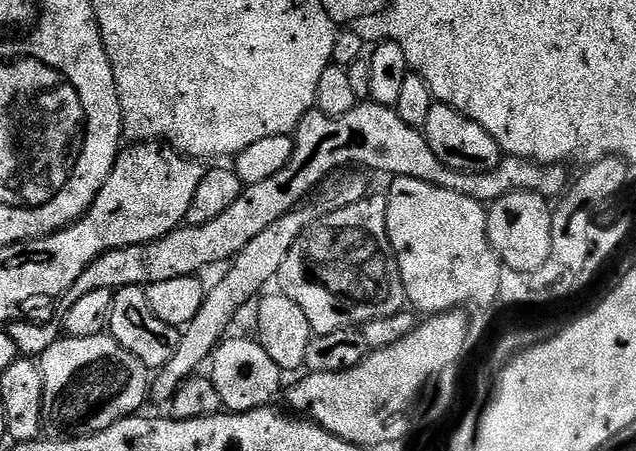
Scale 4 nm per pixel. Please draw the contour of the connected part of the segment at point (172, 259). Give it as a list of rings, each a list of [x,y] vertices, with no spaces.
[[[357,103],[353,107],[353,111],[336,117],[330,117],[318,111],[306,113],[294,131],[293,140],[295,143],[293,155],[284,169],[277,171],[277,175],[273,175],[273,179],[264,179],[261,183],[246,186],[242,195],[237,199],[237,203],[233,203],[233,207],[228,207],[223,214],[217,215],[217,219],[213,219],[213,223],[205,223],[204,225],[184,224],[182,227],[173,230],[169,235],[165,235],[160,241],[151,241],[148,245],[134,245],[128,249],[110,249],[102,253],[97,260],[89,263],[89,267],[85,267],[85,271],[81,271],[77,283],[73,283],[70,291],[63,294],[61,298],[62,308],[66,310],[73,307],[73,303],[78,303],[83,296],[90,295],[92,291],[101,291],[102,289],[114,291],[124,289],[126,285],[146,287],[153,283],[161,283],[165,279],[193,277],[202,274],[202,269],[207,269],[210,265],[219,265],[222,261],[224,263],[230,262],[243,250],[245,243],[257,239],[257,235],[261,235],[261,231],[273,227],[273,223],[277,223],[277,219],[281,219],[292,213],[294,209],[299,208],[310,198],[307,196],[334,169],[343,169],[346,165],[355,164],[355,167],[362,167],[364,170],[376,169],[379,173],[391,173],[392,178],[412,177],[413,179],[421,179],[425,183],[433,183],[442,189],[457,191],[461,195],[469,195],[469,199],[484,203],[496,201],[510,193],[536,193],[548,199],[559,199],[569,188],[569,177],[567,181],[568,166],[563,163],[539,165],[529,159],[504,156],[503,160],[497,163],[497,167],[493,167],[493,171],[485,171],[484,173],[458,173],[453,171],[449,167],[445,167],[441,163],[441,159],[437,159],[437,155],[433,155],[433,147],[429,147],[429,143],[424,139],[422,132],[409,127],[409,123],[405,123],[405,119],[401,119],[399,112],[390,105]]]

